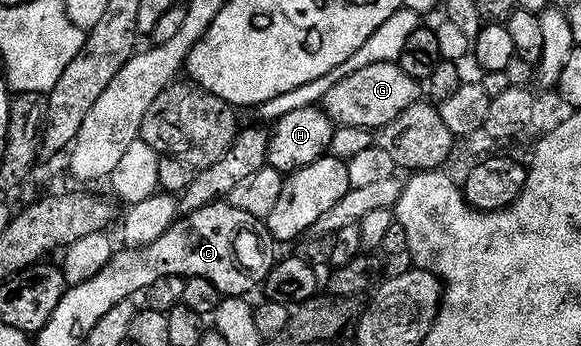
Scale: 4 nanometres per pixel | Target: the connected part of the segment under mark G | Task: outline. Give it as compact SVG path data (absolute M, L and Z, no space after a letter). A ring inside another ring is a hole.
M398 62L365 65L365 69L337 81L337 85L329 89L329 93L323 95L321 109L332 123L340 127L357 126L375 133L391 121L396 121L410 106L420 102L419 87L421 91L420 80L409 77Z

